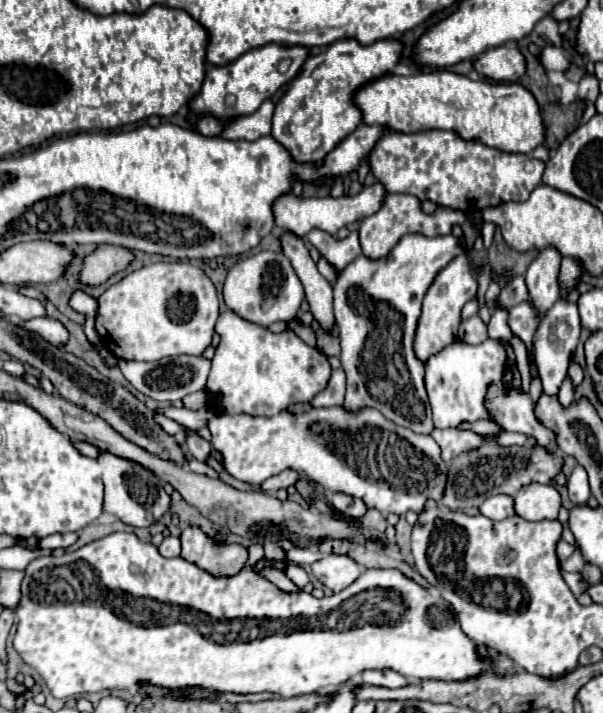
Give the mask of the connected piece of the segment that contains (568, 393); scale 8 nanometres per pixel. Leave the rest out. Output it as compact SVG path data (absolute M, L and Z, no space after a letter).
M566 376L564 383L560 389L560 393L558 395L560 403L564 408L568 408L570 404L578 401L584 395L580 395L580 397L576 397L576 393L578 393L578 388L574 389L570 378Z

